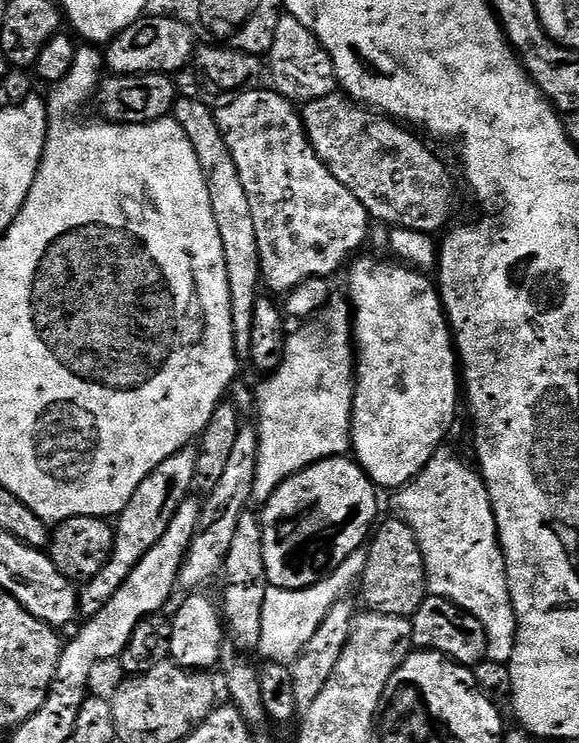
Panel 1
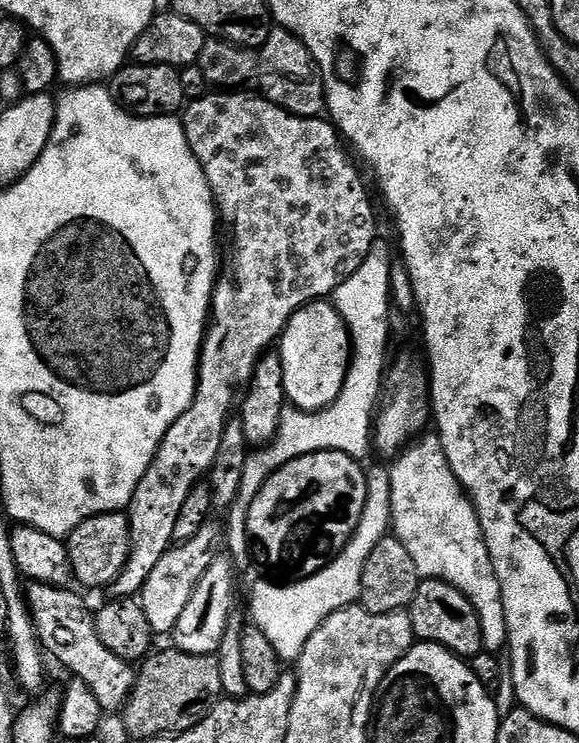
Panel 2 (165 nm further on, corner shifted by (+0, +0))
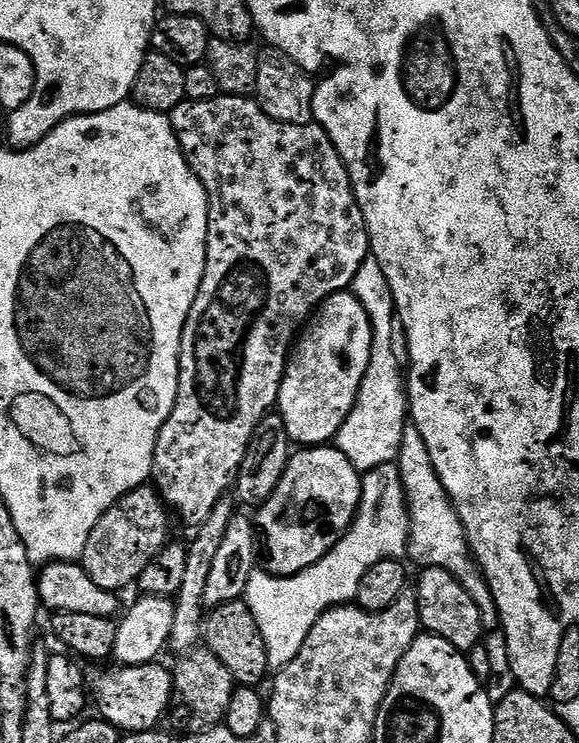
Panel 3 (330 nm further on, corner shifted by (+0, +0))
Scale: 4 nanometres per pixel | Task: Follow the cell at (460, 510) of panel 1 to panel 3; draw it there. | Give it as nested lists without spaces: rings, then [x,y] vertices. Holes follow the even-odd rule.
[[[409,426],[404,429],[404,438],[398,457],[398,467],[400,469],[404,493],[406,494],[406,502],[408,503],[407,555],[409,557],[412,556],[413,562],[420,564],[419,567],[421,569],[441,568],[450,574],[454,574],[454,578],[458,578],[458,582],[462,582],[466,594],[470,594],[470,598],[474,598],[480,615],[484,617],[485,625],[499,625],[500,614],[496,610],[492,591],[488,589],[488,581],[485,580],[484,573],[480,571],[472,555],[471,548],[468,547],[468,535],[464,533],[464,527],[456,513],[456,507],[452,504],[451,498],[446,494],[446,490],[434,470],[434,462],[430,462],[430,450],[426,450],[426,442],[422,442],[422,434],[415,426]]]

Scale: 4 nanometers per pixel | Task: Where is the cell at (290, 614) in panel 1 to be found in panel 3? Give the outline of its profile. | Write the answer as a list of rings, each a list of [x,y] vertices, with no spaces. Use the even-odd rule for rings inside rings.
[[[395,463],[383,464],[363,473],[360,482],[360,508],[348,532],[314,566],[293,576],[274,576],[267,570],[253,572],[243,599],[266,638],[266,658],[272,670],[284,668],[302,650],[310,630],[329,608],[355,601],[358,585],[366,570],[383,560],[403,557],[408,550],[408,503],[400,469]]]

